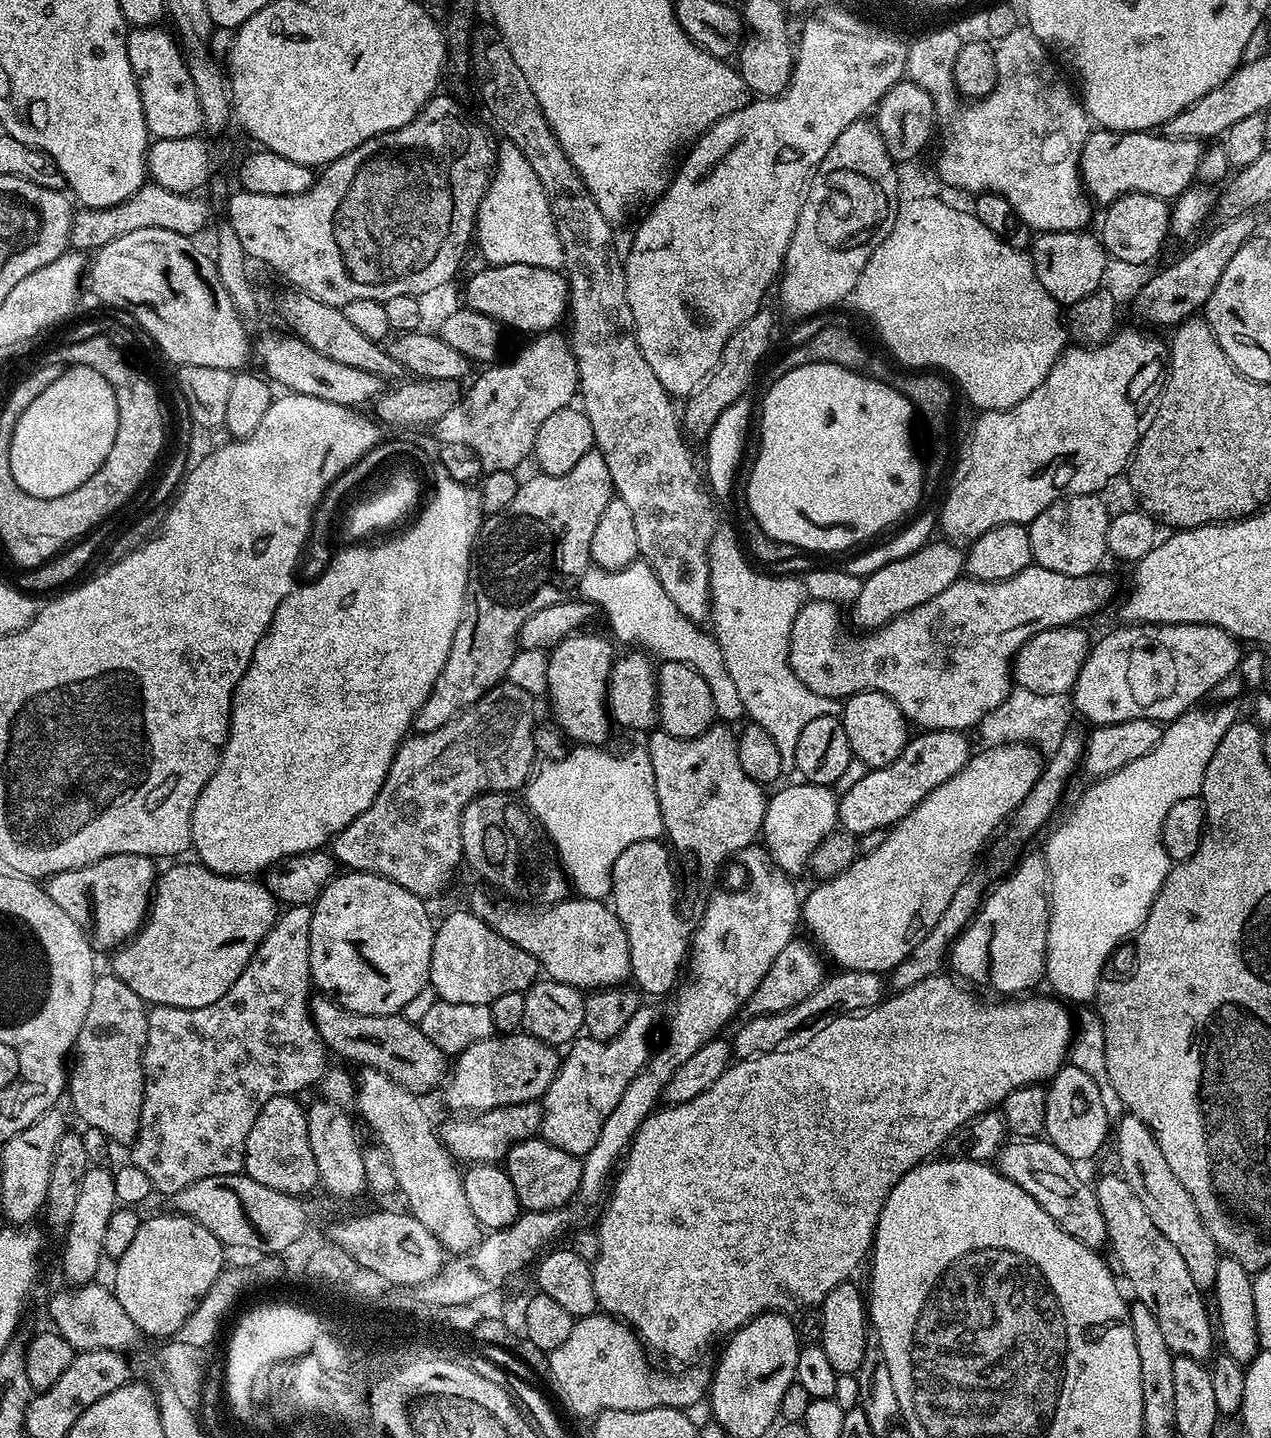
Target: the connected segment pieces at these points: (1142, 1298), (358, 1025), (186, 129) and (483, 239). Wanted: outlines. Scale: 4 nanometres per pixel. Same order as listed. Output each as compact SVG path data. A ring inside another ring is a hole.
M1119 1174L1104 1176L1100 1181L1095 1181L1094 1187L1098 1206L1102 1210L1102 1218L1108 1227L1108 1244L1116 1255L1125 1278L1132 1283L1135 1299L1145 1304L1150 1314L1154 1314L1154 1318L1158 1318L1158 1326L1162 1330L1162 1335L1166 1337L1166 1346L1170 1346L1170 1350L1175 1355L1189 1356L1191 1360L1197 1362L1207 1361L1213 1355L1214 1320L1210 1315L1209 1305L1207 1308L1203 1298L1200 1297L1203 1296L1201 1288L1194 1286L1194 1278L1190 1278L1190 1270L1186 1270L1186 1262L1182 1259L1182 1254L1178 1254L1178 1246L1171 1244L1170 1238L1166 1238L1162 1230L1158 1230L1154 1222L1150 1222L1150 1214L1146 1214L1146 1206L1142 1206L1138 1194L1130 1190L1130 1182L1126 1182L1123 1176Z
M324 994L311 997L312 1021L329 1053L337 1052L344 1060L353 1060L364 1068L373 1068L417 1094L432 1092L445 1083L450 1072L449 1057L426 1034L419 1024L411 1024L403 1014L371 1016L346 1010Z
M153 26L132 28L128 34L130 66L138 82L146 126L158 140L190 138L204 128L202 107L199 106L194 78L190 78L188 61L184 58L177 37L169 32L164 26Z
M504 142L496 153L496 167L489 179L488 189L476 212L474 240L480 243L480 252L489 265L525 264L526 266L542 266L543 268L563 269L564 255L558 230L554 226L554 218L550 214L550 202L546 190L542 190L542 182L538 174L534 174L534 166L522 154L518 146Z

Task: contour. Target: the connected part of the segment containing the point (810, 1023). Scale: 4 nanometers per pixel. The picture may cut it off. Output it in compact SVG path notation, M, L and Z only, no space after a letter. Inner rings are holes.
M840 970L835 974L837 976L829 975L824 983L818 986L818 990L814 990L814 994L810 994L810 998L798 1002L798 1006L790 1006L790 1010L786 1010L785 1012L771 1012L765 1016L753 1016L745 1019L746 1022L737 1030L736 1037L731 1037L730 1043L733 1053L740 1060L749 1060L754 1054L785 1052L791 1048L801 1048L810 1038L814 1038L816 1029L821 1024L828 1024L831 1020L837 1020L840 1016L851 1016L866 1012L869 1008L873 1008L875 1004L885 999L886 992L884 992L884 984L886 988L886 980L881 973Z

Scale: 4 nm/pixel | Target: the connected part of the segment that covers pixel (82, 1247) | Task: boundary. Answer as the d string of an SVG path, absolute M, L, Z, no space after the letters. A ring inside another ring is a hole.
M90 1166L86 1174L82 1174L82 1186L78 1186L78 1199L74 1205L74 1218L70 1218L68 1232L62 1237L64 1253L60 1256L60 1268L69 1280L69 1285L91 1284L97 1279L96 1271L99 1270L100 1260L104 1256L102 1241L106 1235L106 1226L110 1222L110 1214L114 1214L117 1207L112 1172Z

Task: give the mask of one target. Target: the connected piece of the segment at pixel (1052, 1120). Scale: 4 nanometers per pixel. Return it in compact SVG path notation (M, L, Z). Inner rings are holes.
M1065 1066L1047 1081L1046 1084L1046 1122L1043 1135L1062 1154L1066 1154L1074 1162L1088 1160L1100 1152L1104 1139L1110 1136L1108 1111L1102 1102L1102 1094L1098 1082L1090 1078L1083 1070Z

